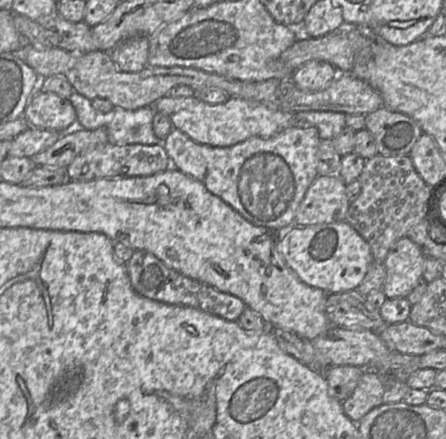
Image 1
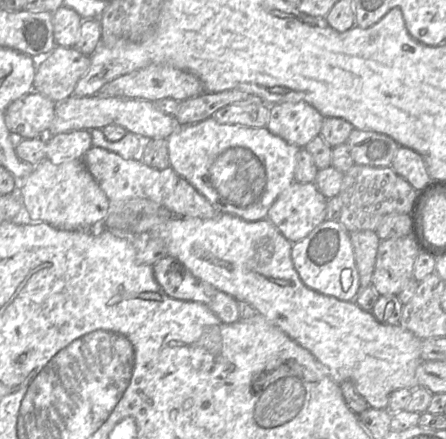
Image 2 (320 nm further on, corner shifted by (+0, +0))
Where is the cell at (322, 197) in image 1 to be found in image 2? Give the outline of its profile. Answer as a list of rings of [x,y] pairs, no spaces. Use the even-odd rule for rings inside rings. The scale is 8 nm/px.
[[[295,180],[276,198],[266,218],[295,243],[326,220],[326,202],[313,182]]]

